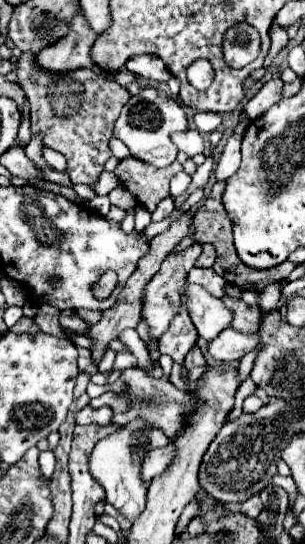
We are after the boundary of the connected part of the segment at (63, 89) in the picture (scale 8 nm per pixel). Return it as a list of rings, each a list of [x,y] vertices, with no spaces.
[[[23,53],[17,63],[17,83],[25,91],[29,103],[31,103],[31,133],[43,135],[43,145],[57,149],[67,157],[67,173],[73,183],[83,185],[95,185],[99,175],[103,173],[105,161],[111,157],[111,149],[107,141],[113,135],[113,123],[119,117],[123,105],[129,99],[129,93],[125,87],[117,85],[115,81],[107,79],[105,75],[95,75],[89,69],[77,69],[69,73],[49,73],[35,67],[35,57],[31,53]]]

